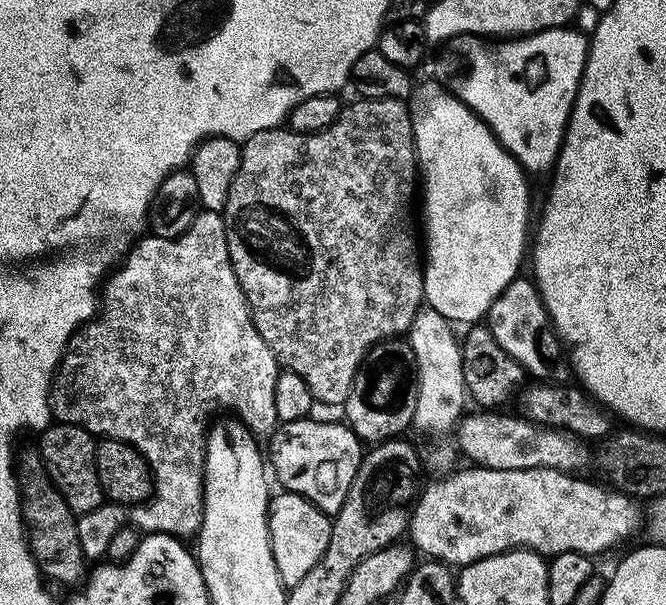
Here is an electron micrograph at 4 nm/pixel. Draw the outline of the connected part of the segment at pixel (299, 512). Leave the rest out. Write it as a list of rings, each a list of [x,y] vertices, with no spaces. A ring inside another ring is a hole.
[[[277,491],[268,502],[268,533],[274,554],[274,566],[278,566],[278,578],[285,589],[298,586],[305,574],[310,574],[316,563],[326,554],[326,542],[330,542],[332,520],[329,513],[314,506],[304,496],[293,492]]]

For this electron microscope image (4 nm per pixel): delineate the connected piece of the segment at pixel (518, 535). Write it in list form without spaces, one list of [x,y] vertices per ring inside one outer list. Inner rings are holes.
[[[479,466],[467,467],[433,479],[433,484],[425,488],[423,485],[414,505],[407,535],[417,553],[424,555],[425,552],[432,556],[428,558],[433,561],[448,566],[463,566],[487,556],[497,556],[500,552],[509,552],[511,548],[530,548],[548,558],[559,552],[581,552],[592,558],[595,552],[630,539],[639,528],[641,531],[642,512],[640,516],[640,508],[636,505],[639,503],[625,492],[618,492],[603,483],[591,484],[588,480],[579,480],[579,475],[559,472],[553,468],[494,470]]]

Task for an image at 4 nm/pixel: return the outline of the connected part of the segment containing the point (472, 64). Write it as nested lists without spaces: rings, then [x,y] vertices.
[[[572,26],[562,28],[547,28],[541,32],[532,32],[528,36],[518,36],[515,38],[500,38],[493,42],[491,39],[482,36],[455,36],[448,41],[444,52],[440,56],[440,61],[436,64],[436,72],[439,83],[443,84],[448,91],[455,94],[470,111],[479,116],[482,123],[492,131],[496,136],[499,144],[510,153],[511,156],[524,168],[525,173],[533,174],[532,172],[551,173],[556,166],[556,159],[560,153],[560,147],[564,141],[564,132],[568,129],[568,115],[572,113],[572,107],[576,101],[576,95],[580,89],[580,79],[584,73],[586,66],[586,58],[588,57],[589,37],[585,33],[577,30]]]

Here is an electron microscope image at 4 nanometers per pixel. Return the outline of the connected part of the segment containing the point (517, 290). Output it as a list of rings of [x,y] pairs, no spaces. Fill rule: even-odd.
[[[517,278],[510,281],[494,298],[486,317],[486,327],[494,334],[494,342],[514,358],[529,377],[540,382],[564,382],[570,376],[570,361],[560,335],[548,317],[540,289],[531,279]]]

